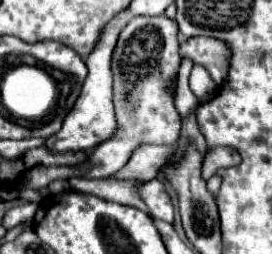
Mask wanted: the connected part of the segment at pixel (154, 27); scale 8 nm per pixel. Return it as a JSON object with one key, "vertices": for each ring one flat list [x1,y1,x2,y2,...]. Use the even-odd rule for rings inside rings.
{"vertices":[[135,16,121,30,117,46,111,58,113,72,113,106,117,118,117,131,109,140,101,142,89,152,87,162,79,166,45,167,37,165,27,171,22,178,23,188,39,190,56,179,74,176,87,178,107,178,119,172,131,154,139,146,161,145,175,146,181,132,181,116,175,108,175,94,171,90,177,76,181,56,179,56,179,28,175,20,167,16]]}

